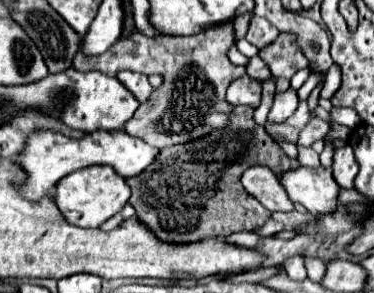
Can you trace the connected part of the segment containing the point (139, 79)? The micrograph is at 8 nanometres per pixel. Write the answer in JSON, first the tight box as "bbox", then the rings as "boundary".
{"bbox":[117,71,153,103],"boundary":[[[119,71],[117,73],[117,79],[135,95],[135,99],[139,103],[147,103],[149,101],[149,97],[153,93],[153,87],[147,81],[147,75],[135,73],[135,71]]]}

